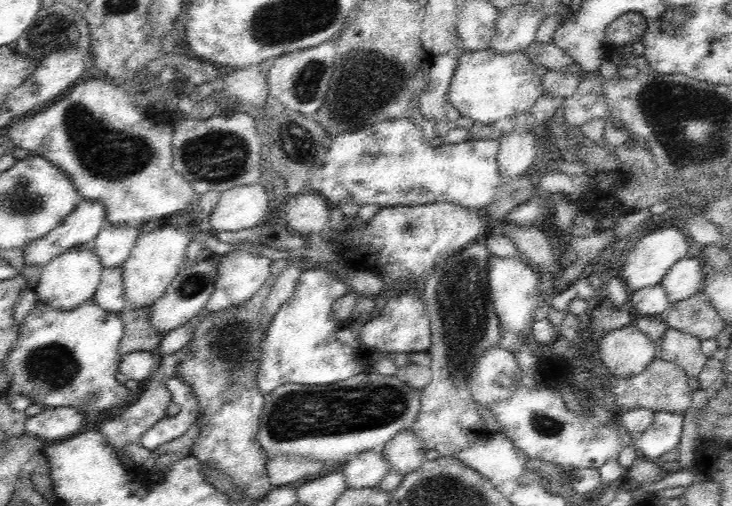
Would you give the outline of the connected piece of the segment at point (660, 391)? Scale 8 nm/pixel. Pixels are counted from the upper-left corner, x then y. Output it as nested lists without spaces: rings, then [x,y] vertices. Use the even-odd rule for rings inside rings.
[[[657,356],[649,366],[637,376],[618,379],[614,390],[616,404],[622,412],[646,408],[652,412],[658,410],[685,414],[692,404],[692,393],[695,391],[689,384],[687,375],[673,362],[666,362]]]

